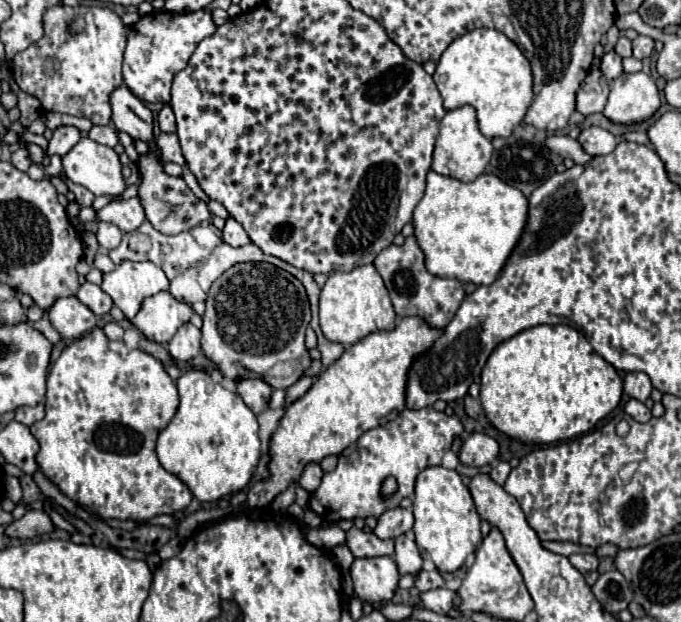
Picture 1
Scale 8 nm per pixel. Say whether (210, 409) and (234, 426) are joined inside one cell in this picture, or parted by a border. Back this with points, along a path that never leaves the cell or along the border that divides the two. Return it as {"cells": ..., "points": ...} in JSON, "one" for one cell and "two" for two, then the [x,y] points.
{"cells":"one","points":[[210,410]]}

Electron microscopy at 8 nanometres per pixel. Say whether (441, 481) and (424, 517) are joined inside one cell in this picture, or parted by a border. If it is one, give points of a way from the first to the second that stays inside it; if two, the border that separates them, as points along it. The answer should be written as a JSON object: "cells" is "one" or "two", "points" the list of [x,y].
{"cells":"one","points":[[419,508]]}

